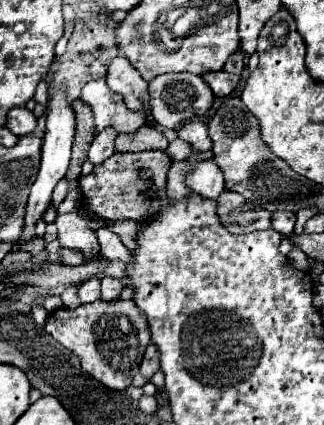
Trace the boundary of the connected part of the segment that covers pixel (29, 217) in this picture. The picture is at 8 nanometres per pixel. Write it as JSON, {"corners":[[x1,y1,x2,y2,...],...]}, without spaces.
{"corners":[[58,92,56,96,50,98,50,110,48,110,48,116,46,116,46,134,44,134,44,142,42,142,42,162,40,162,36,182,32,184,32,190,30,190,28,208,26,208,26,228,24,228,20,242,26,242,28,238,32,238,36,234,34,224,46,212,56,182,60,178,64,178,64,174,66,174,66,168,68,168,68,162,70,162,70,148,72,148,72,140,74,140,74,126,76,124,74,124,72,106,66,102,64,94]]}

